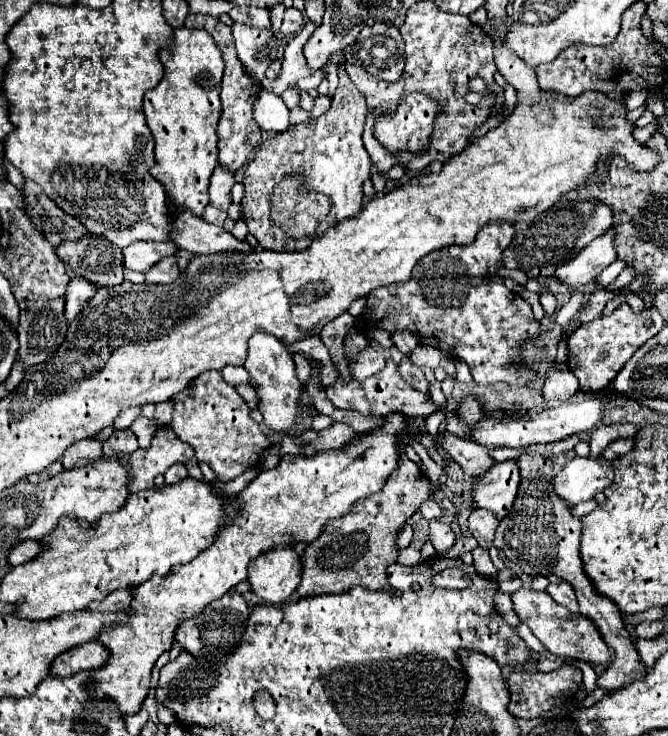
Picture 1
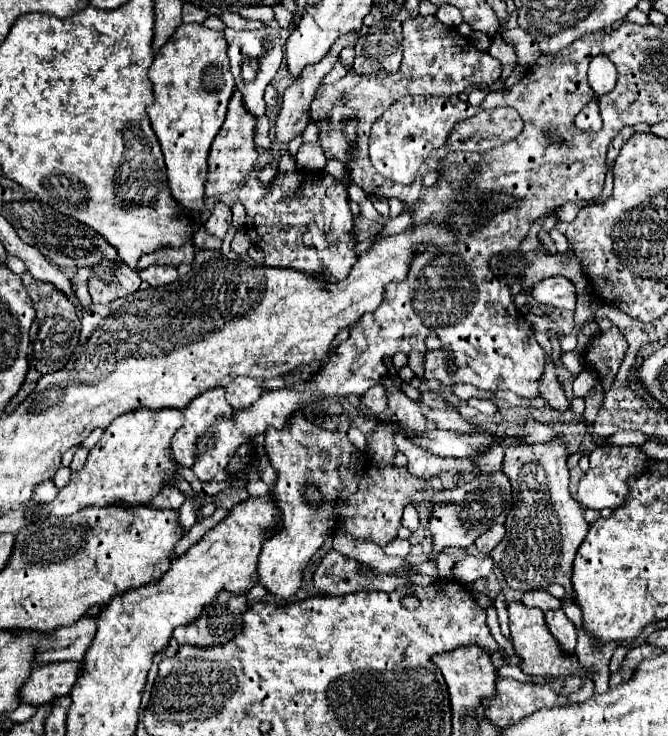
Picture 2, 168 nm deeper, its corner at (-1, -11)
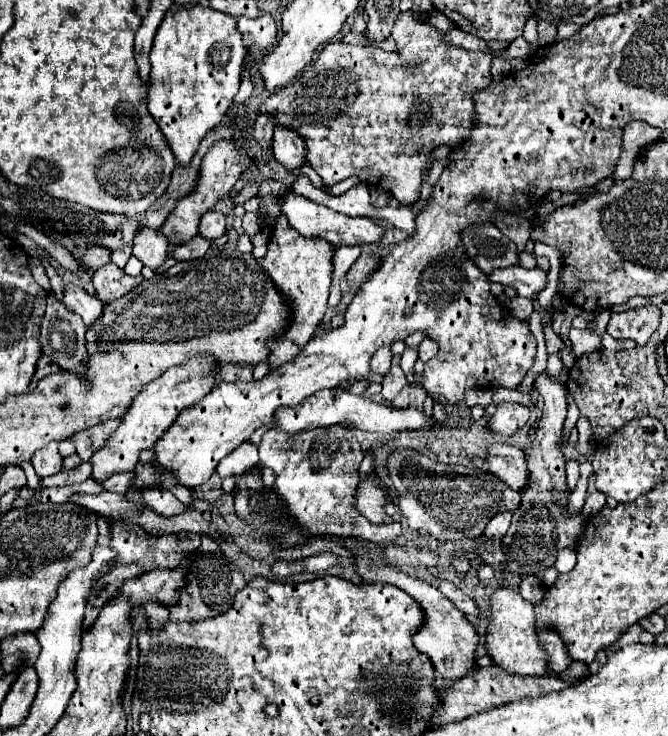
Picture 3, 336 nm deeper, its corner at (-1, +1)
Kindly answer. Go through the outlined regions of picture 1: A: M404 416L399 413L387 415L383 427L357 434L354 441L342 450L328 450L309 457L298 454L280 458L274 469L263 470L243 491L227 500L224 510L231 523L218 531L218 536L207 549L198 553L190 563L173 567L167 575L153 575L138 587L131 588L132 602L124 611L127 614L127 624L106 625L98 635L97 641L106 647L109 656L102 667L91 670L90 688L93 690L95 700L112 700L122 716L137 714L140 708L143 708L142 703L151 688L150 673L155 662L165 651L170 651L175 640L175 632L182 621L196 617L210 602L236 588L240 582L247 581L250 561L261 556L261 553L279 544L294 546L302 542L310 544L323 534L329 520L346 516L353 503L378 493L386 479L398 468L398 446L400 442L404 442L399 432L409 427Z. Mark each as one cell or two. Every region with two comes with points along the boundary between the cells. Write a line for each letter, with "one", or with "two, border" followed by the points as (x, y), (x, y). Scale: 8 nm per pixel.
A: one

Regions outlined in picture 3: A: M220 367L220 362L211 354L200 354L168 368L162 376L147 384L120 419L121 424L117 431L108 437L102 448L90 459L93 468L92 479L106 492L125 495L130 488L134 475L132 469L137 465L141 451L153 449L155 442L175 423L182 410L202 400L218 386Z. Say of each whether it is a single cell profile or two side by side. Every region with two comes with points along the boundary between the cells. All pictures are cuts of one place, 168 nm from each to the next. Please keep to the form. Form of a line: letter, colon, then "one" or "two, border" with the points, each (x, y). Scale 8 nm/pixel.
A: two, border (132, 471), (120, 471), (96, 481)

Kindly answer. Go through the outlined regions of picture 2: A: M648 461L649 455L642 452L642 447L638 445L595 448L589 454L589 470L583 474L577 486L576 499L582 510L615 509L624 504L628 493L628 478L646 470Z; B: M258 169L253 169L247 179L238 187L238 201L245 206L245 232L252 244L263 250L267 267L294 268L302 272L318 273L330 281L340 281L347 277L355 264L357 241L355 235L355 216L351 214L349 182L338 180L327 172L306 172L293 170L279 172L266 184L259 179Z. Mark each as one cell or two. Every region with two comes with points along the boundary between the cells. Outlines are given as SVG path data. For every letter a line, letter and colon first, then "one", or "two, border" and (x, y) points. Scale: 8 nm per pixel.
A: one
B: one

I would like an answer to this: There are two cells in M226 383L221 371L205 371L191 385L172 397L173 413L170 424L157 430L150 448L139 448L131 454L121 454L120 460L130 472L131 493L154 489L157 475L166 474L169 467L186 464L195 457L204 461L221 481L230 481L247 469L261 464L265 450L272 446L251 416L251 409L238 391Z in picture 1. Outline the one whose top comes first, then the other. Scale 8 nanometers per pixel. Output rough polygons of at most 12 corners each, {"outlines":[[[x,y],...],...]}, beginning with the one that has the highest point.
{"outlines":[[[221,371],[172,397],[170,425],[221,481],[272,446]],[[170,424],[150,448],[120,455],[129,490],[154,489],[157,475],[195,457]]]}

